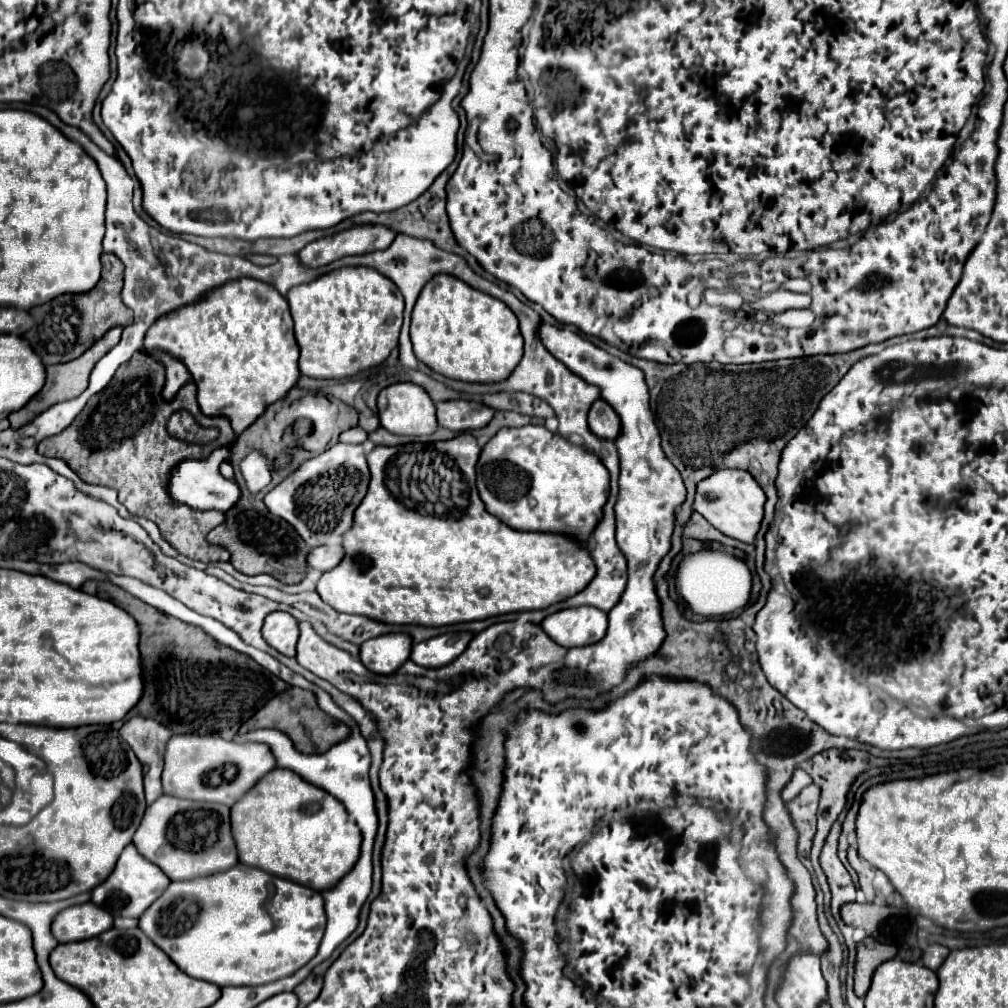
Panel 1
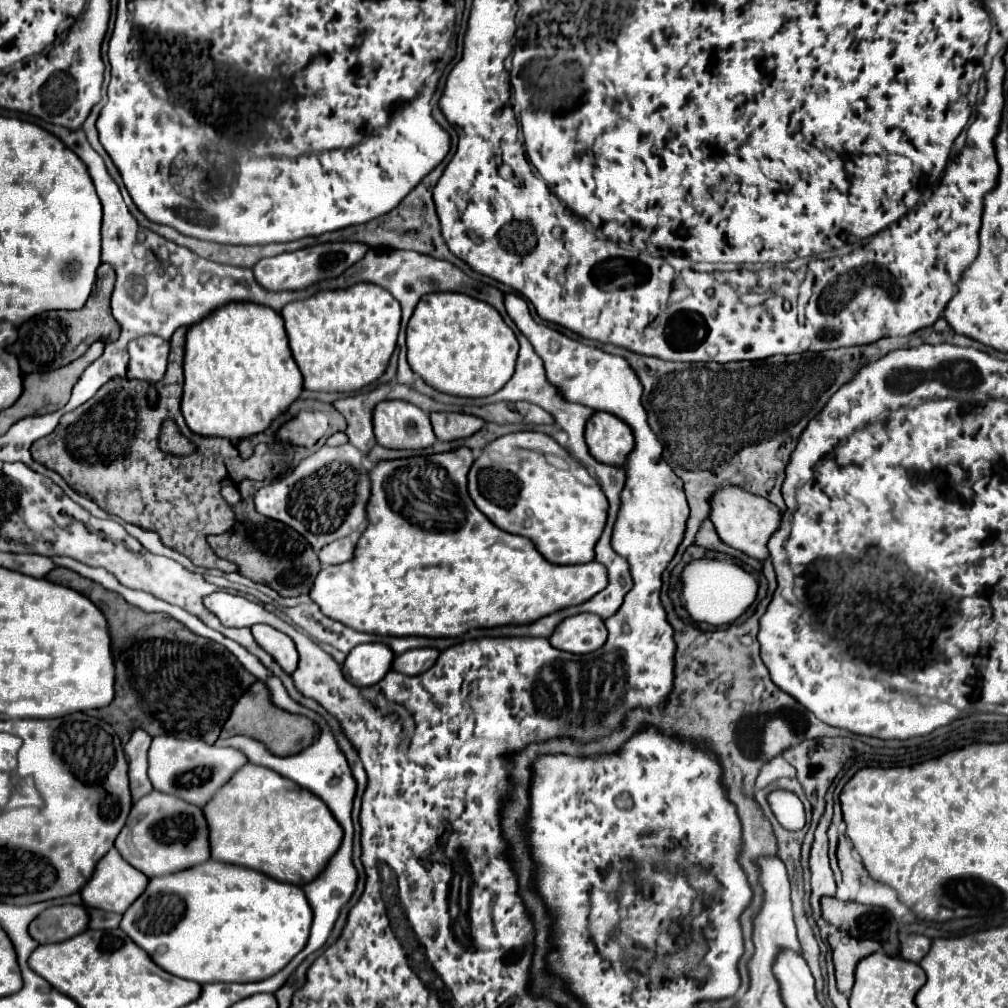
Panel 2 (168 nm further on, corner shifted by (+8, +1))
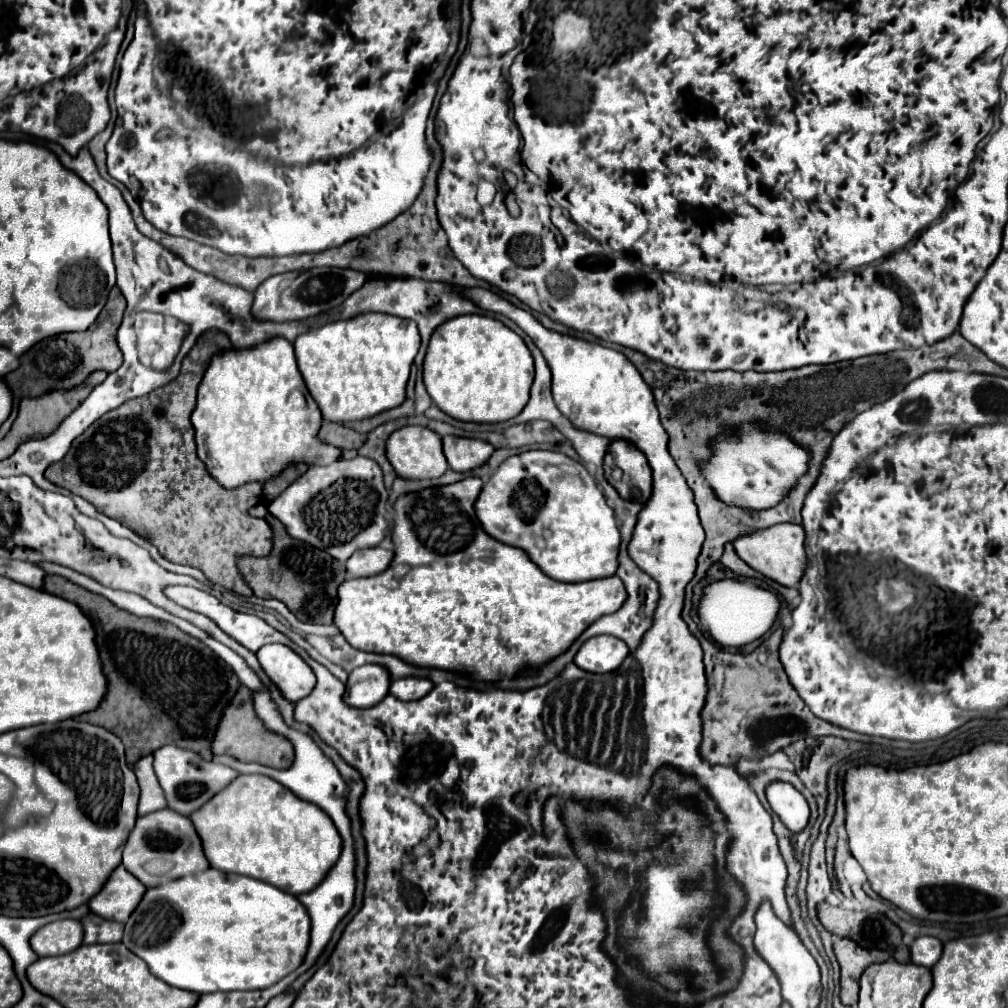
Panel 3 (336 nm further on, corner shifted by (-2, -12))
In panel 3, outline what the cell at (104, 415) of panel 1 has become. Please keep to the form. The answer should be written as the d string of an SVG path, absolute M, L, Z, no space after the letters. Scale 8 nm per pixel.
M220 330L204 332L196 340L188 356L182 360L180 374L172 382L146 396L126 400L122 406L106 412L102 418L90 424L72 442L68 454L60 462L54 462L46 468L46 478L56 486L82 496L84 500L94 504L98 512L104 512L106 516L118 520L138 536L144 536L170 562L194 566L202 570L212 584L218 584L242 596L250 596L252 590L248 588L248 584L244 584L244 578L236 568L236 558L242 554L266 556L272 548L270 526L264 520L252 518L248 514L248 508L258 504L262 498L262 482L248 482L230 490L208 476L206 464L196 454L194 428L190 424L190 414L196 404L196 388L202 380L208 360L214 352L228 348L232 348L232 344Z

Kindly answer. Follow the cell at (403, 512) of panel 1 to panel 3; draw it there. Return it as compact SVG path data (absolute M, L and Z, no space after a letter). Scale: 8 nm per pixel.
M472 476L472 478L466 478L462 482L454 482L454 484L430 486L430 488L422 488L418 492L408 492L408 494L402 494L394 502L394 528L392 528L394 558L392 558L390 566L382 574L376 574L370 578L348 578L338 586L338 604L334 610L334 624L338 626L338 630L346 636L346 640L352 646L366 650L366 652L394 654L394 656L402 658L404 662L412 662L416 666L442 668L442 670L462 670L462 672L472 674L472 678L476 678L476 680L494 682L494 680L516 676L524 666L540 666L546 660L562 654L592 622L596 622L604 614L616 612L622 606L622 602L626 600L626 590L624 590L624 584L618 576L588 580L588 582L576 582L576 584L556 582L556 580L548 578L530 560L530 556L524 550L512 548L508 544L500 544L498 540L490 538L482 530L482 526L478 524L476 514L474 514L474 502L476 502L476 496L480 494L480 488L482 488L482 480Z

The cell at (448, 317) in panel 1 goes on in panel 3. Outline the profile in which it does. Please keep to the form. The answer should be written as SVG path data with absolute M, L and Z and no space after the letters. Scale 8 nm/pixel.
M464 314L442 322L430 336L424 358L424 386L432 402L464 422L504 422L528 402L534 380L534 360L524 340L502 322Z

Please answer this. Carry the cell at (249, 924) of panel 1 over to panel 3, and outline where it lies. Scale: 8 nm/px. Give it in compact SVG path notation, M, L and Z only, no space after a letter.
M208 868L208 872L196 876L172 880L172 884L148 888L140 906L126 922L122 944L136 952L154 976L160 976L160 980L174 988L192 990L196 994L264 990L304 962L310 944L310 916L296 896L282 892L272 884Z

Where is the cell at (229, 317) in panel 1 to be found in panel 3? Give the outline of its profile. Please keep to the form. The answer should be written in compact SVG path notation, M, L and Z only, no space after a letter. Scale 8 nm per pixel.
M272 338L252 348L220 350L210 358L204 378L198 386L198 400L192 412L192 426L196 430L198 456L206 464L212 478L220 480L226 488L236 488L252 480L268 480L276 476L288 462L306 462L326 466L342 456L342 448L322 444L318 440L318 428L322 414L314 398L310 396L302 374L296 366L294 346L288 340Z

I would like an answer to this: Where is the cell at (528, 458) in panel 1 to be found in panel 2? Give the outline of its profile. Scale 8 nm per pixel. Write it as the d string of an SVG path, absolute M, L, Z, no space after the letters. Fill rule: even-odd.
M520 431L488 443L468 473L468 493L496 527L530 539L546 561L556 565L594 561L594 547L606 525L608 499L598 481L550 435ZM548 455L564 462L549 462Z

